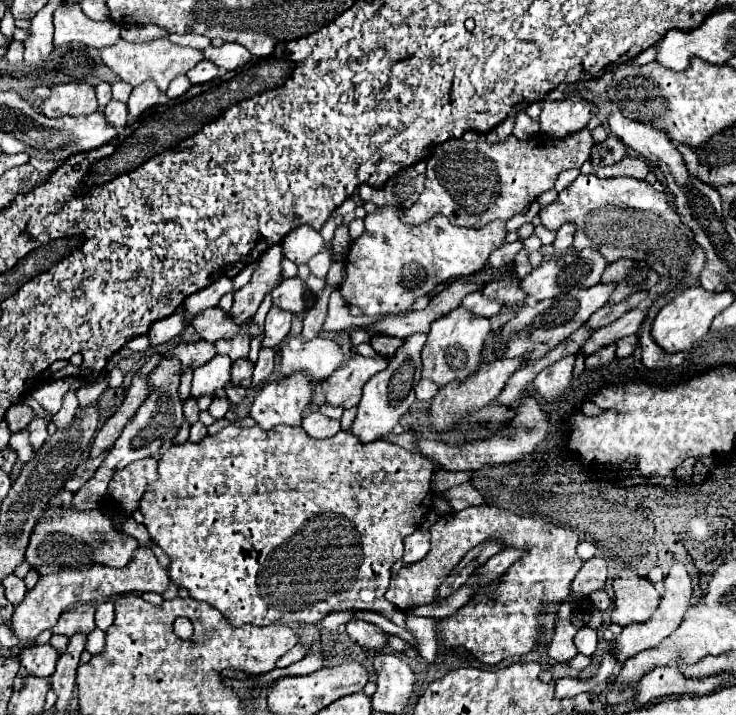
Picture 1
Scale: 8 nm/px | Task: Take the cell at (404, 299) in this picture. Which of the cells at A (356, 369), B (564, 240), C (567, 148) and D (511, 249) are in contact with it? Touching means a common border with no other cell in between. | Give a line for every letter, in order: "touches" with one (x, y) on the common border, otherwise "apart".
A: apart
B: apart
C: touches (449, 221)
D: touches (491, 252)

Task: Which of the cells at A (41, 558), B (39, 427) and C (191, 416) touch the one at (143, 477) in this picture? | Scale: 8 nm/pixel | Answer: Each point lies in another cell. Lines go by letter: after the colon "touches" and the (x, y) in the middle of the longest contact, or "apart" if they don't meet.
A: touches (114, 528)
B: apart
C: apart

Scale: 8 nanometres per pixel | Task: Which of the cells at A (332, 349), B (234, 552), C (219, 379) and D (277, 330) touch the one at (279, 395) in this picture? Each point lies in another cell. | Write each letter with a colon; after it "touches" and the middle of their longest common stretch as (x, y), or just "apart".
A: touches (305, 374)
B: touches (276, 426)
C: apart
D: apart

